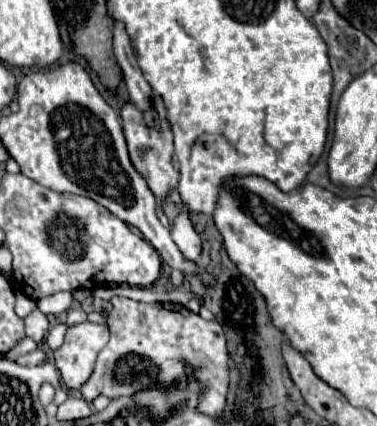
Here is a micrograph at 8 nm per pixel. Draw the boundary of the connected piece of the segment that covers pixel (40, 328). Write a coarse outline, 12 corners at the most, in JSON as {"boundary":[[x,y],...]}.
{"boundary":[[38,309],[24,319],[26,335],[36,343],[48,331],[48,319]]}

